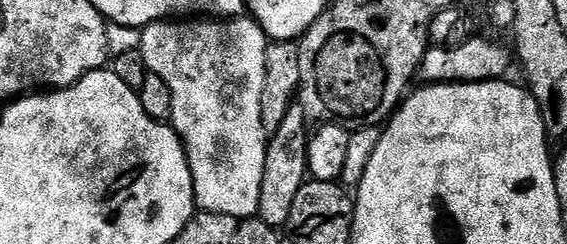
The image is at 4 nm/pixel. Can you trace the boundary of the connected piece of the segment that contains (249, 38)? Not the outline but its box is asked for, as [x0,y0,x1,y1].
[142,18,268,220]

